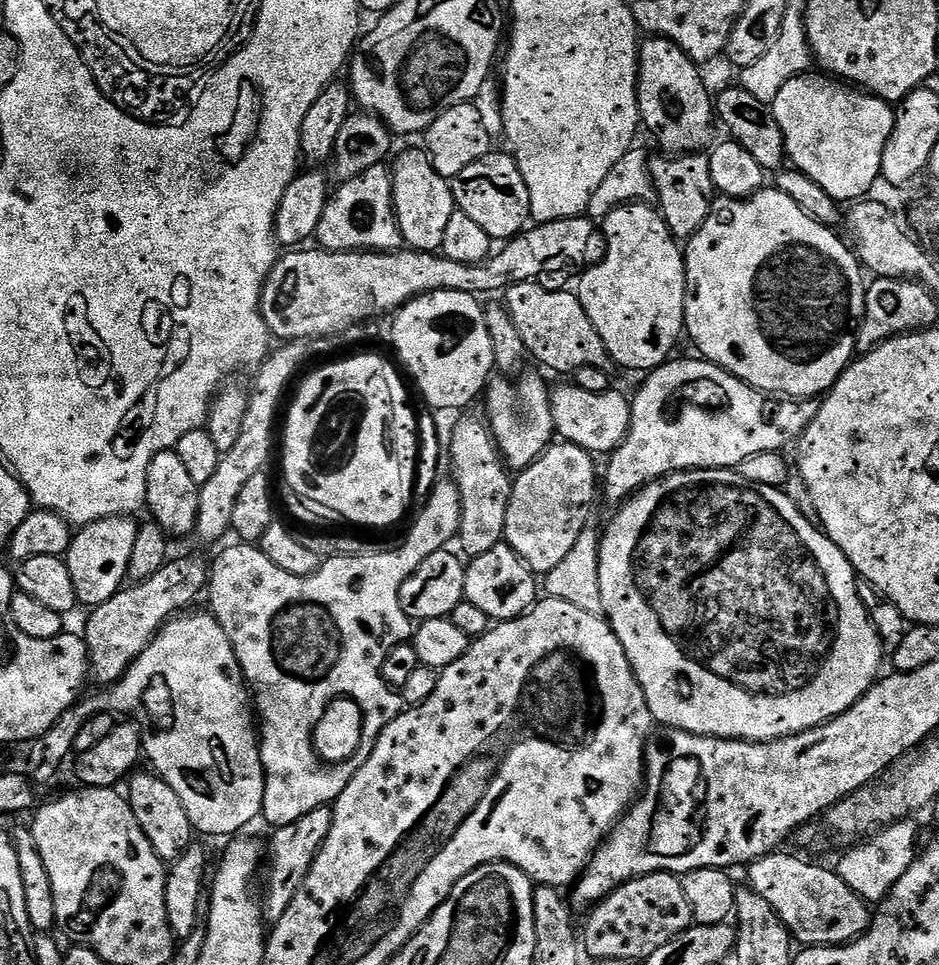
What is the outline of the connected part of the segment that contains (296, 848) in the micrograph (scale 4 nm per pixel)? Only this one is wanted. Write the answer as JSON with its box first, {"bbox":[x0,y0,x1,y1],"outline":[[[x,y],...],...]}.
{"bbox":[262,807,334,921],"outline":[[[331,807],[310,810],[290,826],[275,829],[272,836],[272,849],[266,852],[266,872],[268,868],[268,893],[262,896],[262,907],[269,921],[281,920],[286,914],[286,906],[294,898],[298,886],[310,874],[310,866],[314,866],[314,858],[322,850],[322,842],[326,842],[326,834],[330,834],[330,826],[334,826]]]}

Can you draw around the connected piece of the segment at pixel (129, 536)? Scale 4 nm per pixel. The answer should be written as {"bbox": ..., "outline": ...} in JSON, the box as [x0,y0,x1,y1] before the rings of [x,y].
{"bbox":[66,516,140,610],"outline":[[[111,516],[93,524],[85,524],[73,535],[66,559],[77,601],[83,607],[85,604],[85,609],[91,610],[102,602],[110,602],[110,598],[114,598],[114,594],[125,587],[130,553],[134,551],[134,538],[138,538],[140,529],[140,524],[134,521],[132,516]]]}

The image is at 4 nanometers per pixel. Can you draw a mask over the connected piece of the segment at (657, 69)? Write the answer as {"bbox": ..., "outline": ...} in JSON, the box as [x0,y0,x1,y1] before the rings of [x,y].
{"bbox":[636,36,714,154],"outline":[[[652,36],[641,43],[636,87],[640,123],[664,147],[661,149],[665,153],[700,154],[713,143],[714,96],[708,93],[700,72],[698,65],[666,38]]]}

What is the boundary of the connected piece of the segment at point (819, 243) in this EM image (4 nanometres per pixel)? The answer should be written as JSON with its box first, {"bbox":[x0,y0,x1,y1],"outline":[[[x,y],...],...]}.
{"bbox":[684,186,866,398],"outline":[[[765,186],[752,196],[737,198],[720,196],[713,199],[712,209],[702,222],[702,226],[688,237],[684,253],[684,269],[686,270],[686,302],[684,303],[684,326],[687,339],[696,343],[696,348],[703,359],[711,364],[724,368],[734,374],[742,382],[746,382],[759,392],[766,392],[781,398],[820,398],[832,389],[836,379],[848,368],[856,350],[856,332],[860,328],[860,320],[864,317],[864,294],[866,291],[865,273],[853,249],[835,236],[833,229],[827,224],[820,224],[806,210],[801,210],[791,198],[786,198],[775,186]]]}

